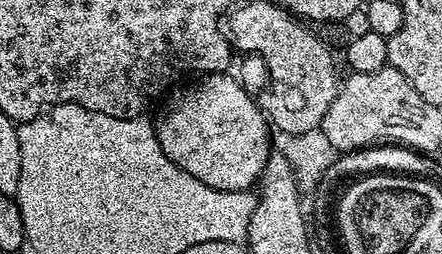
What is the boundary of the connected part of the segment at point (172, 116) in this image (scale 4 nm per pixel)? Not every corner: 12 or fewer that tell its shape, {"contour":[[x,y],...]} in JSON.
{"contour":[[221,72],[159,123],[166,156],[252,190],[269,153],[259,101]]}

